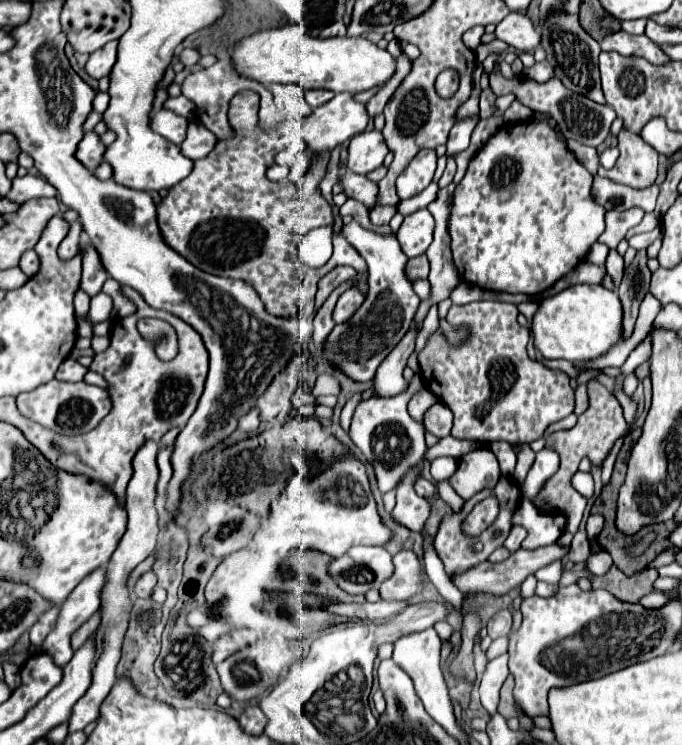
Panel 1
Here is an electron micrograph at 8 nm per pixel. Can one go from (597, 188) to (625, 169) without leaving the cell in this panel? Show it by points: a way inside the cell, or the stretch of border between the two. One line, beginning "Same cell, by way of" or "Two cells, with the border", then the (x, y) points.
Two cells, with the border (603, 176), (609, 177), (612, 181), (615, 181), (616, 183), (624, 184), (628, 187), (633, 187), (634, 189), (645, 189), (651, 187), (654, 184)

